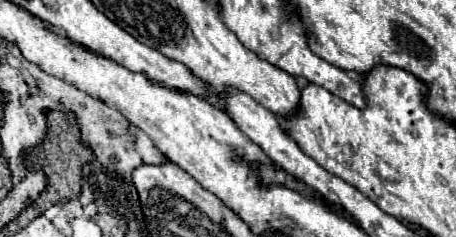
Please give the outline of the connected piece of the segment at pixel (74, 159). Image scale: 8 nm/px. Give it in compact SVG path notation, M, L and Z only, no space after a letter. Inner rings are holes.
M52 111L48 113L48 135L44 141L44 153L34 149L28 153L28 163L38 169L38 165L48 175L48 187L52 187L52 203L64 203L76 199L82 191L82 167L94 161L94 151L82 141L80 125L74 113Z

